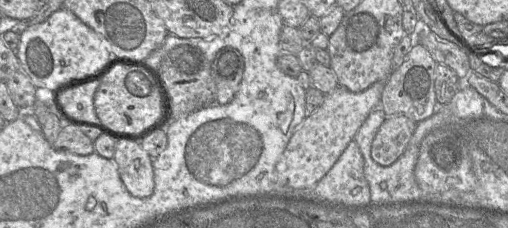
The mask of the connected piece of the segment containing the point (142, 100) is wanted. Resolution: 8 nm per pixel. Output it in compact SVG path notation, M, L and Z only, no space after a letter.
M117 65L99 80L94 96L100 127L114 133L131 134L153 124L161 115L159 88L152 76L137 66Z

